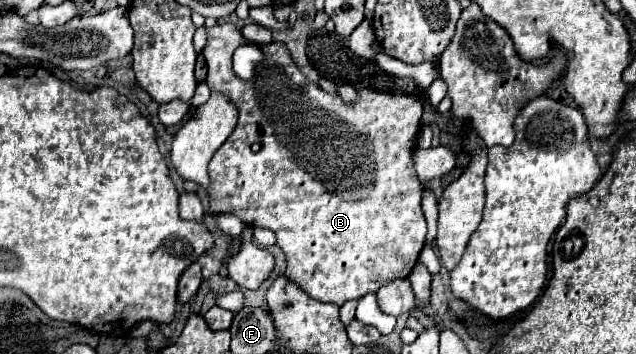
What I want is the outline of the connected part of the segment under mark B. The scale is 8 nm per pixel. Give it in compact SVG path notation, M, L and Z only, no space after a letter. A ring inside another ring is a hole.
M233 23L207 29L207 45L203 49L209 67L207 85L211 91L229 97L239 111L229 141L223 143L209 163L211 213L233 213L251 227L271 229L287 257L289 279L321 303L343 305L369 291L379 291L393 279L407 277L427 235L425 217L419 211L419 181L409 171L423 111L421 103L411 95L361 89L355 105L345 105L341 97L325 93L315 83L307 83L285 43L265 45L267 59L257 71L257 81L245 83L231 69L231 55L243 43L245 37Z

